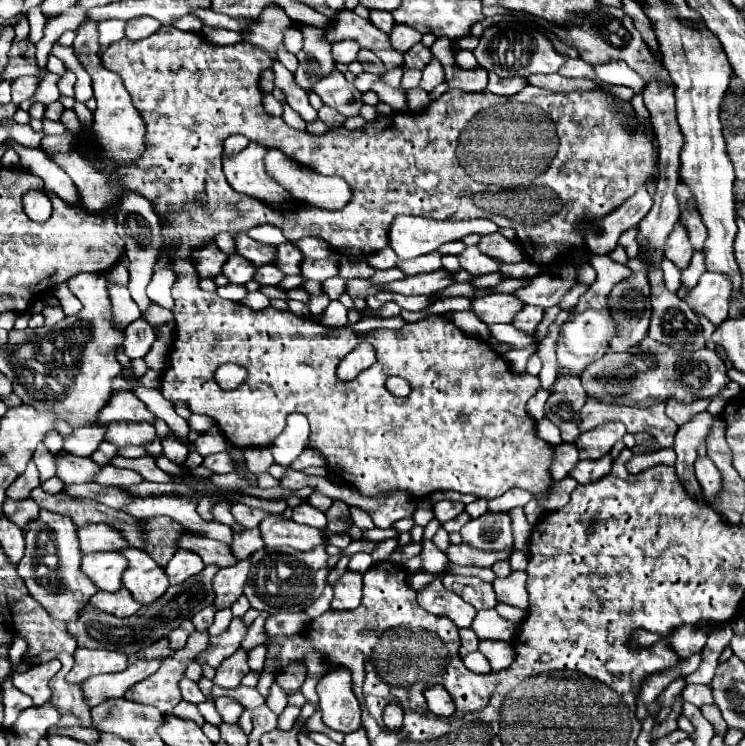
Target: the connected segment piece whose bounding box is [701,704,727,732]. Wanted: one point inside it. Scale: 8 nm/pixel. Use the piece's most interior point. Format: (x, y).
(710, 712)

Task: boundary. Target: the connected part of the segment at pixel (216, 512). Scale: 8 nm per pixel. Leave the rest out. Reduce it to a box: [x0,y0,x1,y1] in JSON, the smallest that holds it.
[211,502,243,530]

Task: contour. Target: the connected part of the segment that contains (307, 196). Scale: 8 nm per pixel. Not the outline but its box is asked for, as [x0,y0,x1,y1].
[265,150,351,210]

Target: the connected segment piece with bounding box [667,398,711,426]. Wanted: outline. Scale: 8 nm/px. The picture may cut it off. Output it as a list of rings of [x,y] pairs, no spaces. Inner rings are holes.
[[[671,398],[669,402],[667,402],[667,416],[669,418],[673,418],[679,426],[681,424],[685,424],[685,422],[689,422],[689,418],[693,416],[693,414],[699,414],[699,412],[703,412],[707,406],[709,406],[709,402],[711,402],[711,398],[701,398],[701,400],[697,400],[697,402],[677,402],[675,398]]]

